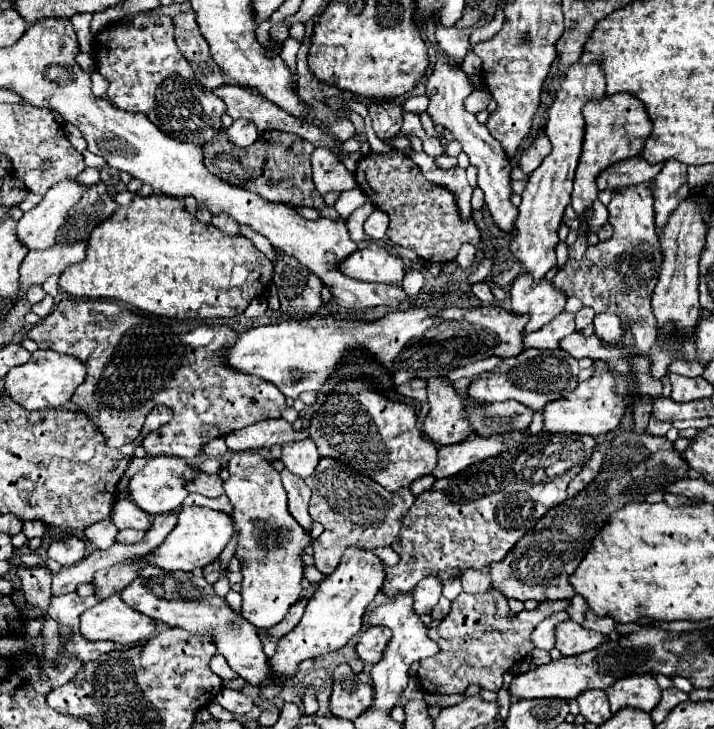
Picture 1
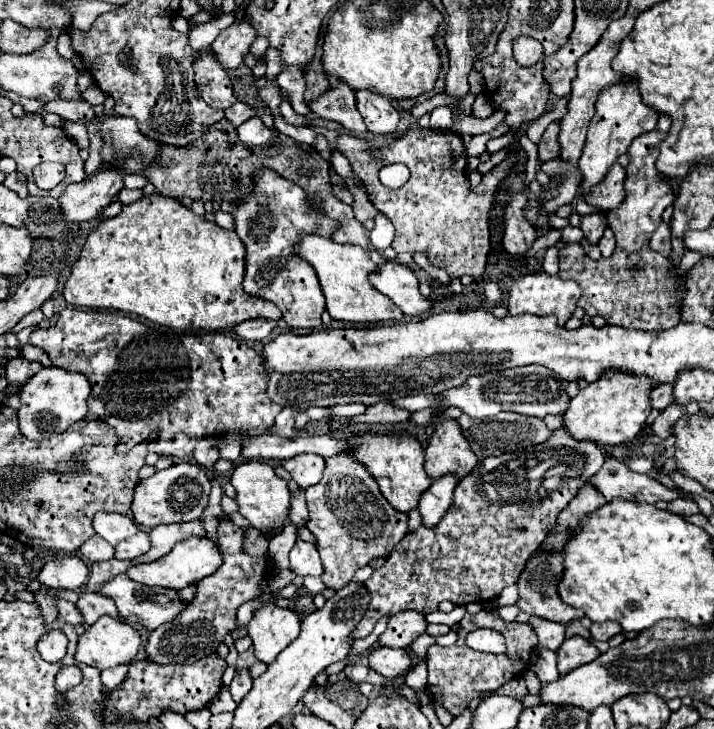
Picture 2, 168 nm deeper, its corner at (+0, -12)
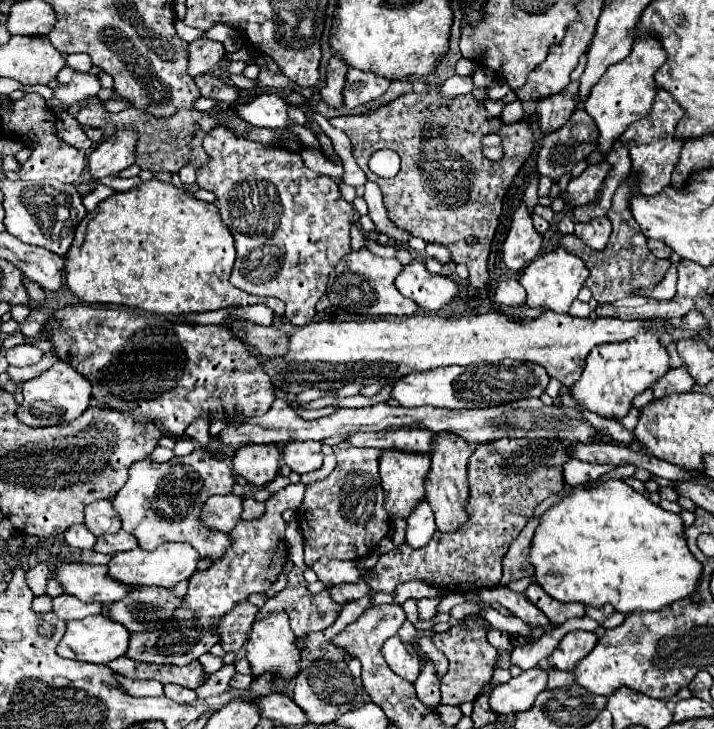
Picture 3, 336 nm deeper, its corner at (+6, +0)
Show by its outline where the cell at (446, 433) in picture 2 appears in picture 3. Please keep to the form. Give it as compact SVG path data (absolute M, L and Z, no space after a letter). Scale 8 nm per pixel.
M440 434L436 440L436 452L432 452L432 472L428 476L428 504L434 512L438 532L456 532L462 524L468 522L466 504L470 498L468 492L468 458L472 456L470 446L460 440L460 436Z

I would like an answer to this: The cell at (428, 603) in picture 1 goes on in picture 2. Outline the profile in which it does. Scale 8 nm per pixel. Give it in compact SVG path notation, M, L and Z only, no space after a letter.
M398 612L398 616L392 616L388 620L386 632L380 636L382 646L392 648L406 648L412 644L420 634L426 632L426 614L422 612Z

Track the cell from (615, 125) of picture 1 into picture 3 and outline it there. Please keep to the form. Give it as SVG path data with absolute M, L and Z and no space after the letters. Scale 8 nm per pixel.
M640 36L634 42L632 52L622 62L608 68L608 72L594 84L584 102L584 110L594 118L596 126L600 128L600 144L598 144L600 152L606 154L612 148L614 140L620 138L624 128L628 128L632 122L640 120L650 112L652 100L658 92L654 72L664 64L664 60L666 50L662 48L660 40L656 36Z

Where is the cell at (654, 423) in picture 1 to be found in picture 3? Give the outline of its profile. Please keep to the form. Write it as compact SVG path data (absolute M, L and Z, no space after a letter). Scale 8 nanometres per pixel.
M680 366L680 368L670 370L660 380L656 380L656 384L652 384L652 390L654 390L656 398L662 398L662 396L674 394L674 392L688 392L688 390L692 390L692 386L694 386L694 380L688 374L688 368Z

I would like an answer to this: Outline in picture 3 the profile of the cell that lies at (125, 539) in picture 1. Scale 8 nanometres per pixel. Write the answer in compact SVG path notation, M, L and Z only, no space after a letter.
M120 530L116 534L102 534L96 536L96 544L94 550L102 552L102 554L116 554L116 552L124 552L124 550L132 550L136 548L136 538L130 536L128 532Z

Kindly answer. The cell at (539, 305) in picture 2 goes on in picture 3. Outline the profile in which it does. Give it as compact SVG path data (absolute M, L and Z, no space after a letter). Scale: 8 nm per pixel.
M558 246L556 250L544 254L544 256L538 256L536 260L530 262L530 266L524 270L522 278L520 278L520 284L526 288L528 292L528 298L526 298L526 304L536 308L536 306L546 306L554 312L562 312L566 314L570 304L576 300L580 288L584 286L586 278L588 278L588 268L584 264L582 258L578 258L576 254L568 252L564 246Z

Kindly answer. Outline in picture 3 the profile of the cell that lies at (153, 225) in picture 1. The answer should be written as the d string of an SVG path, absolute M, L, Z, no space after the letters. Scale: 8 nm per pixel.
M148 180L128 192L116 192L102 200L76 228L74 244L66 256L66 284L72 294L88 304L120 304L154 314L210 312L232 306L266 304L276 316L284 316L284 302L240 292L228 282L234 266L234 238L220 220L214 204L202 202L176 188L172 182Z

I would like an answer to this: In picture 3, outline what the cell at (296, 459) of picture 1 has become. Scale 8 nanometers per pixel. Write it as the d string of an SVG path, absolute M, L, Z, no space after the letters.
M292 440L284 446L282 460L284 460L284 464L288 464L292 468L292 472L306 474L306 472L314 472L322 466L324 452L322 452L320 442Z

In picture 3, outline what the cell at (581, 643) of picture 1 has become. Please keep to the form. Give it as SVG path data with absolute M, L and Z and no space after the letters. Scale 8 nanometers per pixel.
M570 632L560 640L550 662L558 670L574 670L576 664L594 650L596 642L598 636L594 632Z

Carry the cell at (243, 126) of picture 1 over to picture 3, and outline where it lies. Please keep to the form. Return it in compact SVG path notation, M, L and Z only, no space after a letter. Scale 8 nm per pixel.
M260 94L252 102L236 108L240 118L258 128L284 128L288 126L288 102L278 94Z

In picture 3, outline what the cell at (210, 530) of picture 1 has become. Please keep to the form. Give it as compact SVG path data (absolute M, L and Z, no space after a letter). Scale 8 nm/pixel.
M170 542L162 544L160 548L146 552L142 548L132 548L128 552L118 552L108 562L108 578L126 584L126 586L174 586L182 580L188 580L198 564L198 552L190 544L184 542Z

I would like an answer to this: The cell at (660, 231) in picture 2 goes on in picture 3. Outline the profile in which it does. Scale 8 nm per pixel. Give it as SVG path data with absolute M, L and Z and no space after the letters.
M648 240L648 248L656 258L670 258L672 248L666 246L662 240Z

